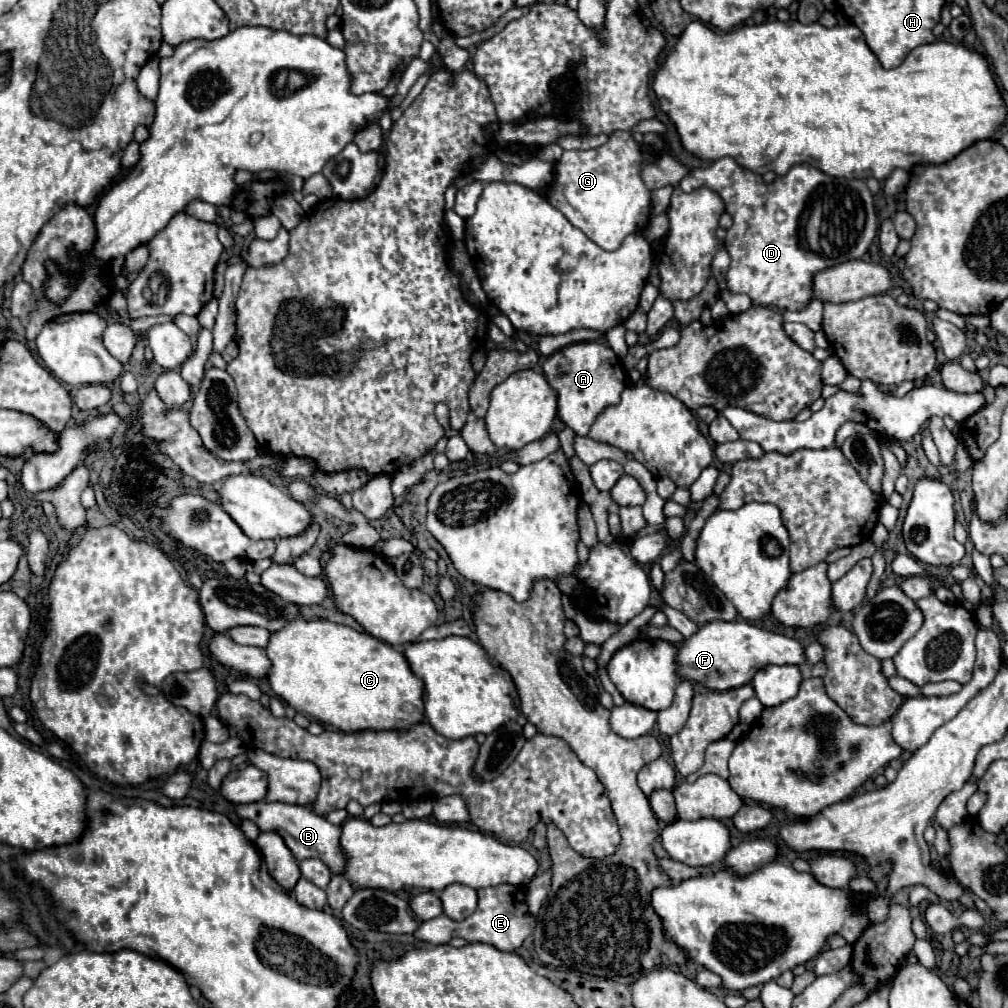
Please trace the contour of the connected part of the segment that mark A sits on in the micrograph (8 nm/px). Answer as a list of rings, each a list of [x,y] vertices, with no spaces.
[[[581,341],[559,349],[545,359],[541,371],[557,395],[559,419],[577,435],[587,435],[597,415],[605,407],[619,403],[619,395],[627,383],[627,373],[621,359],[613,353],[611,347],[599,341]]]

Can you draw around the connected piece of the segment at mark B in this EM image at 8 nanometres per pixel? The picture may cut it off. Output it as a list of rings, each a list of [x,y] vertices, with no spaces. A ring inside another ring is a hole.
[[[255,802],[246,805],[235,805],[233,811],[239,819],[253,821],[259,827],[259,831],[277,831],[281,835],[281,839],[285,841],[285,845],[291,849],[291,853],[295,855],[297,861],[315,857],[315,859],[321,859],[323,863],[327,863],[331,873],[341,873],[343,871],[345,857],[343,857],[341,845],[339,845],[341,827],[331,825],[325,817],[315,815],[309,807],[281,802]]]

